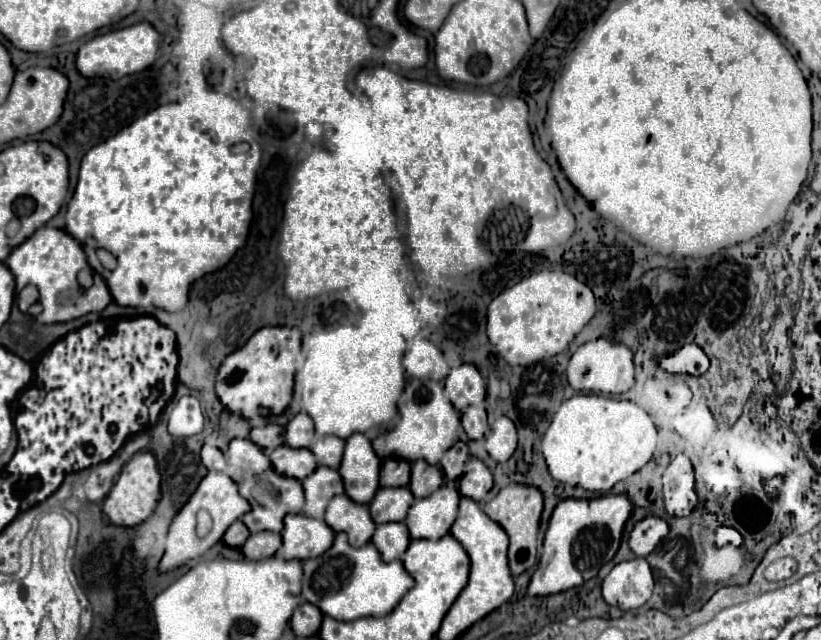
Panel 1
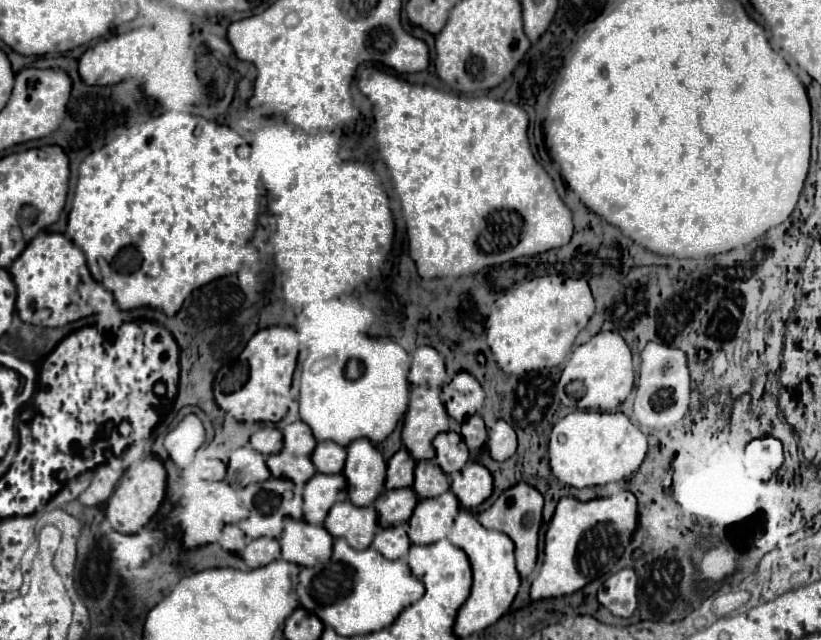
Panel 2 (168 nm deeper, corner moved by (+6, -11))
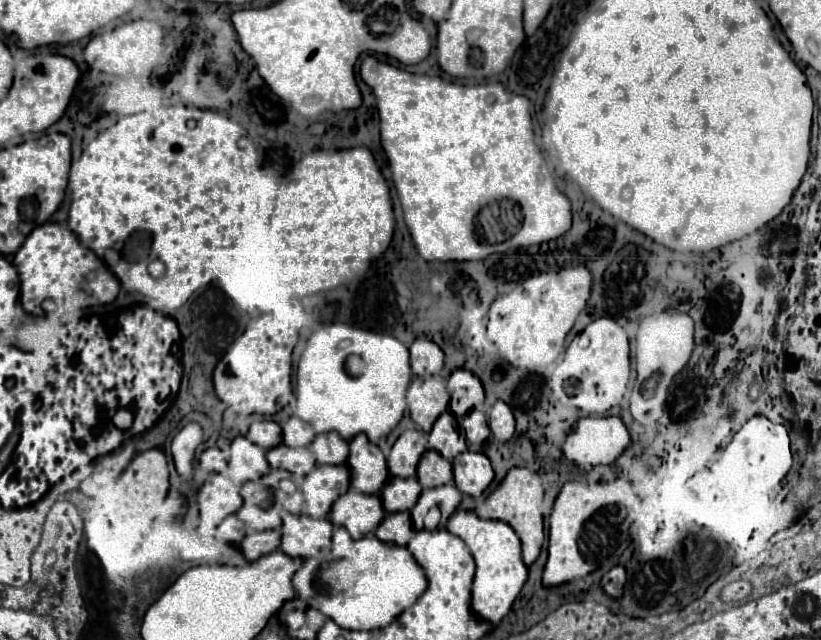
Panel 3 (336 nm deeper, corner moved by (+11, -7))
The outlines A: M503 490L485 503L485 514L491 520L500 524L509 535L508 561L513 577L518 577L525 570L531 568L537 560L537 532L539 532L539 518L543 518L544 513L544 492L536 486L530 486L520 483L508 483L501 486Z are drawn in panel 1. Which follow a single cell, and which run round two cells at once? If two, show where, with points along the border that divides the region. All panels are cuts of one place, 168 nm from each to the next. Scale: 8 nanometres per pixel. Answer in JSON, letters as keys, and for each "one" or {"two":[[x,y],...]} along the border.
{"A":"one"}

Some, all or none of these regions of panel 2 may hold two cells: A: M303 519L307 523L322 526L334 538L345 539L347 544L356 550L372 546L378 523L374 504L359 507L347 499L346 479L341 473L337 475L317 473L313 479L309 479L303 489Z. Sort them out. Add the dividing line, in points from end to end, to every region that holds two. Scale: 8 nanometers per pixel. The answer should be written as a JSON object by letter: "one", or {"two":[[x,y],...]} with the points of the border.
{"A":{"two":[[346,499],[338,501],[327,512],[322,525]]}}

